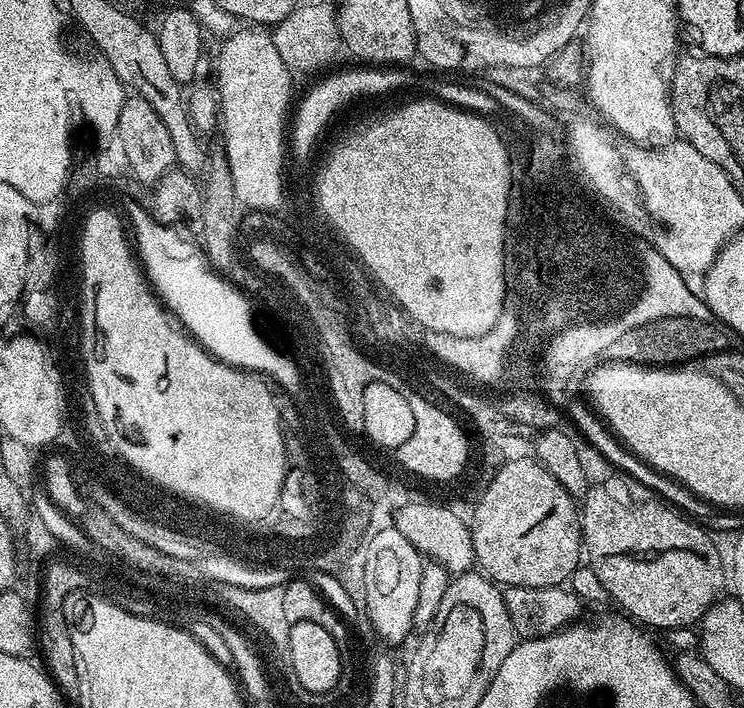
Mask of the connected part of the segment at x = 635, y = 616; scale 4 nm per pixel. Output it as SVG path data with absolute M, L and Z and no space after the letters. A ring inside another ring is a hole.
M615 474L608 481L589 487L582 497L579 513L586 564L592 567L597 582L608 591L609 598L620 607L617 609L645 629L695 625L704 617L704 611L715 604L721 595L720 587L723 584L725 587L726 572L720 569L720 556L711 538L699 528L699 523L681 514L651 488L624 474Z

